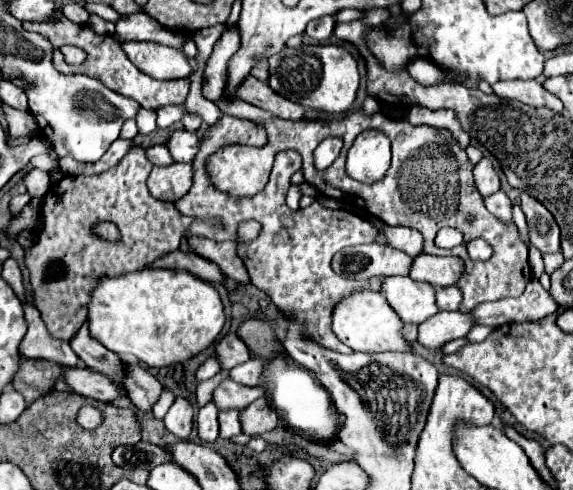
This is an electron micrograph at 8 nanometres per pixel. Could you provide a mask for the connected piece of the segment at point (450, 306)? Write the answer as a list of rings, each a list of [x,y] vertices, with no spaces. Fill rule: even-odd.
[[[454,285],[436,289],[436,307],[442,311],[458,311],[460,299],[462,299],[462,295]]]

